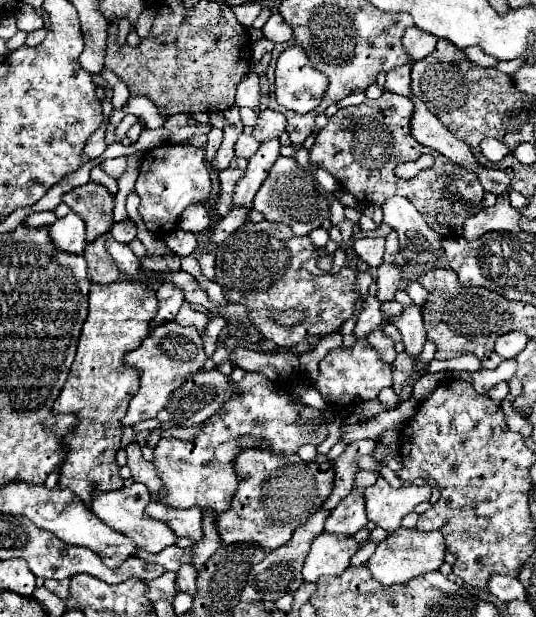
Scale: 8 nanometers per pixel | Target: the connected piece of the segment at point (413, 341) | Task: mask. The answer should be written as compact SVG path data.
M409 304L399 316L389 318L389 322L401 332L405 350L409 354L419 354L425 344L425 328L419 304Z

